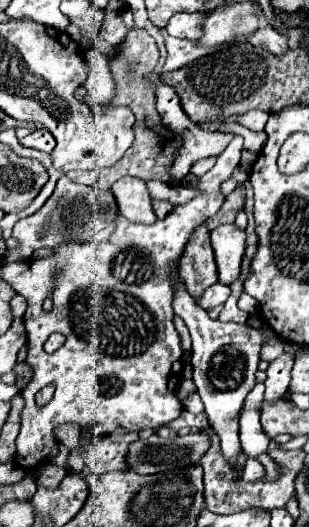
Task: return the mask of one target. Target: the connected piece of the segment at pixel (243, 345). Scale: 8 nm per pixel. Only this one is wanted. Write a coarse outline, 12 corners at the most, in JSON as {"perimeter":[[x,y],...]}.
{"perimeter":[[171,271],[193,383],[235,477],[267,325],[211,319]]}

